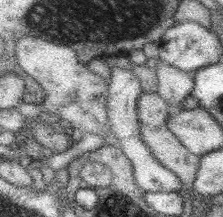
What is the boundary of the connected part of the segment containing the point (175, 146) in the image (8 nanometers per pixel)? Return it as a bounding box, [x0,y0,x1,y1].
[138,122,201,184]

